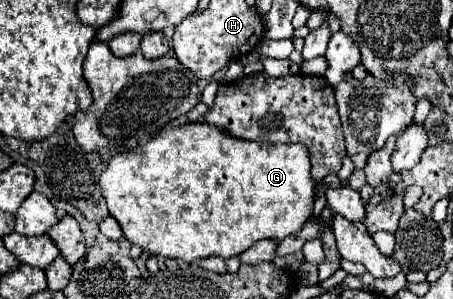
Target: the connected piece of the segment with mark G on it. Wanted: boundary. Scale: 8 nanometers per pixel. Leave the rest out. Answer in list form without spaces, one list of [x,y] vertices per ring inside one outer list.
[[[196,122],[196,124],[184,124],[184,126],[168,126],[156,138],[146,142],[144,146],[138,146],[138,148],[134,148],[130,152],[116,154],[110,160],[108,168],[100,176],[100,188],[102,188],[102,196],[104,196],[106,204],[108,204],[110,216],[116,218],[116,222],[124,230],[124,236],[132,244],[140,246],[144,252],[148,252],[152,256],[164,256],[164,258],[174,258],[174,260],[184,258],[188,264],[194,264],[194,262],[198,262],[202,258],[210,258],[210,256],[232,258],[232,256],[238,256],[244,250],[248,250],[258,240],[268,238],[268,240],[280,242],[288,234],[300,232],[300,228],[312,216],[316,182],[312,180],[312,174],[310,174],[310,158],[308,158],[308,150],[304,148],[304,144],[248,142],[248,140],[240,140],[240,138],[230,138],[230,136],[226,136],[224,130],[220,130],[216,126],[210,126],[206,122]]]

